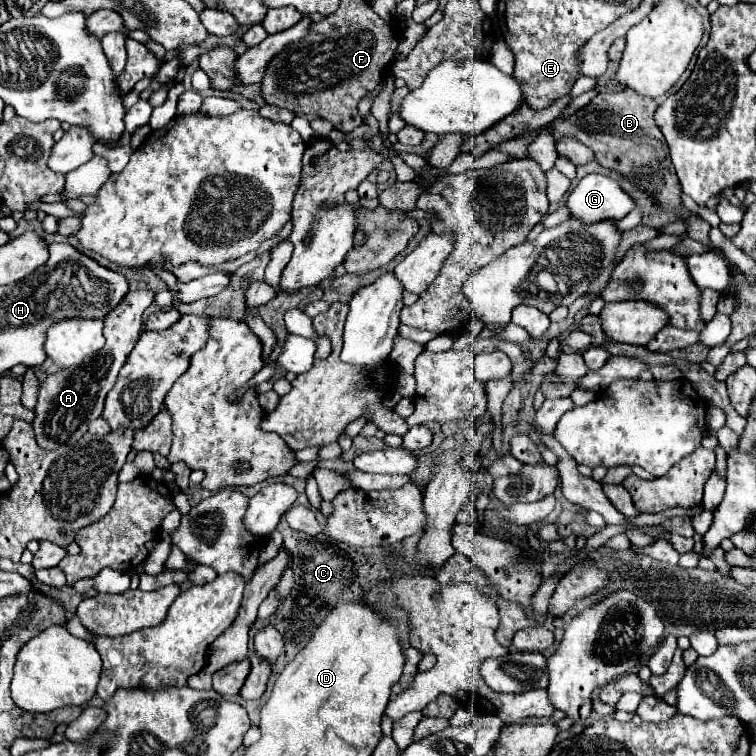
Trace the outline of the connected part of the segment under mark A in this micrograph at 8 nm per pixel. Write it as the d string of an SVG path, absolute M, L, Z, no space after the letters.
M153 290L129 292L123 298L123 302L115 310L111 310L105 318L103 334L107 342L103 350L89 362L83 362L83 366L79 368L65 368L47 376L47 380L39 388L39 402L35 406L35 420L33 420L35 436L41 448L53 450L61 444L75 444L87 432L87 424L101 416L105 396L113 388L119 368L123 366L127 354L135 346L143 326L141 320L143 312L153 304L153 300L155 300Z

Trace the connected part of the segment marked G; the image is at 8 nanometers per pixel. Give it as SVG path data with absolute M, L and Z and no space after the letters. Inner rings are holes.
M587 174L585 178L579 180L579 184L569 192L567 206L571 210L571 216L583 220L583 222L599 222L599 220L621 220L625 218L633 208L635 202L633 198L619 186L617 180L605 176L605 174Z

